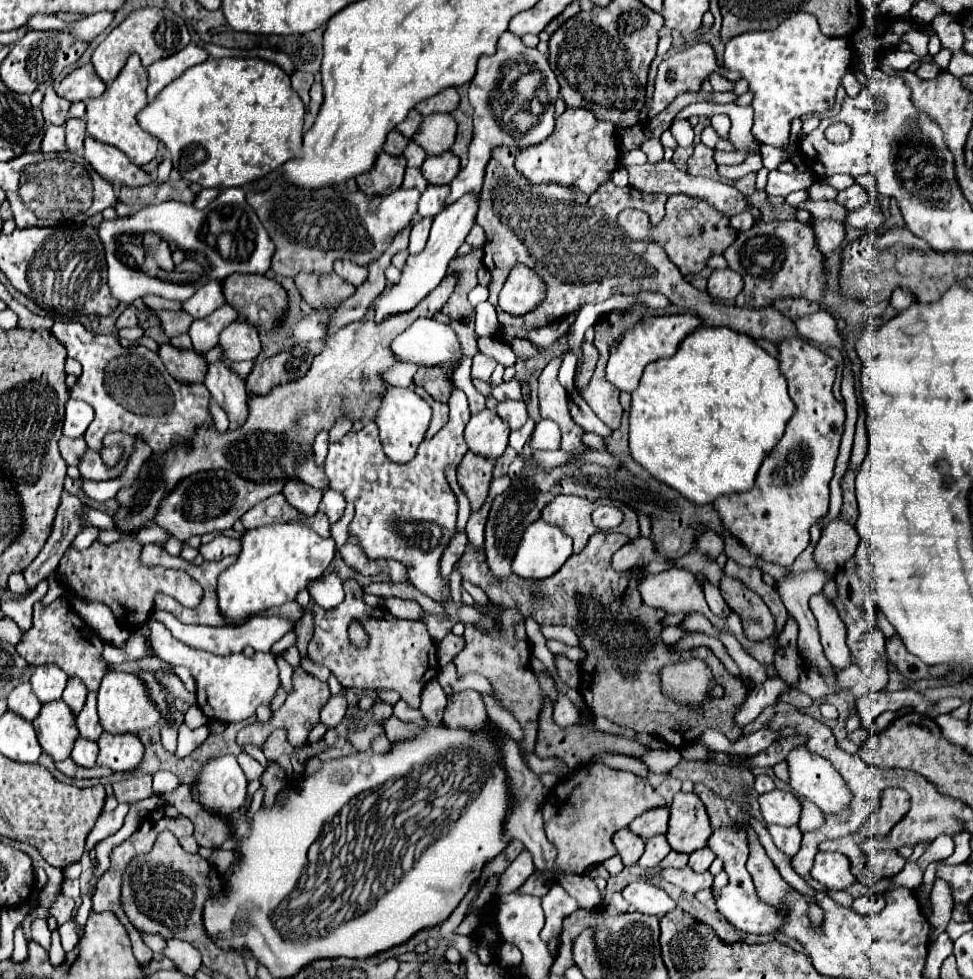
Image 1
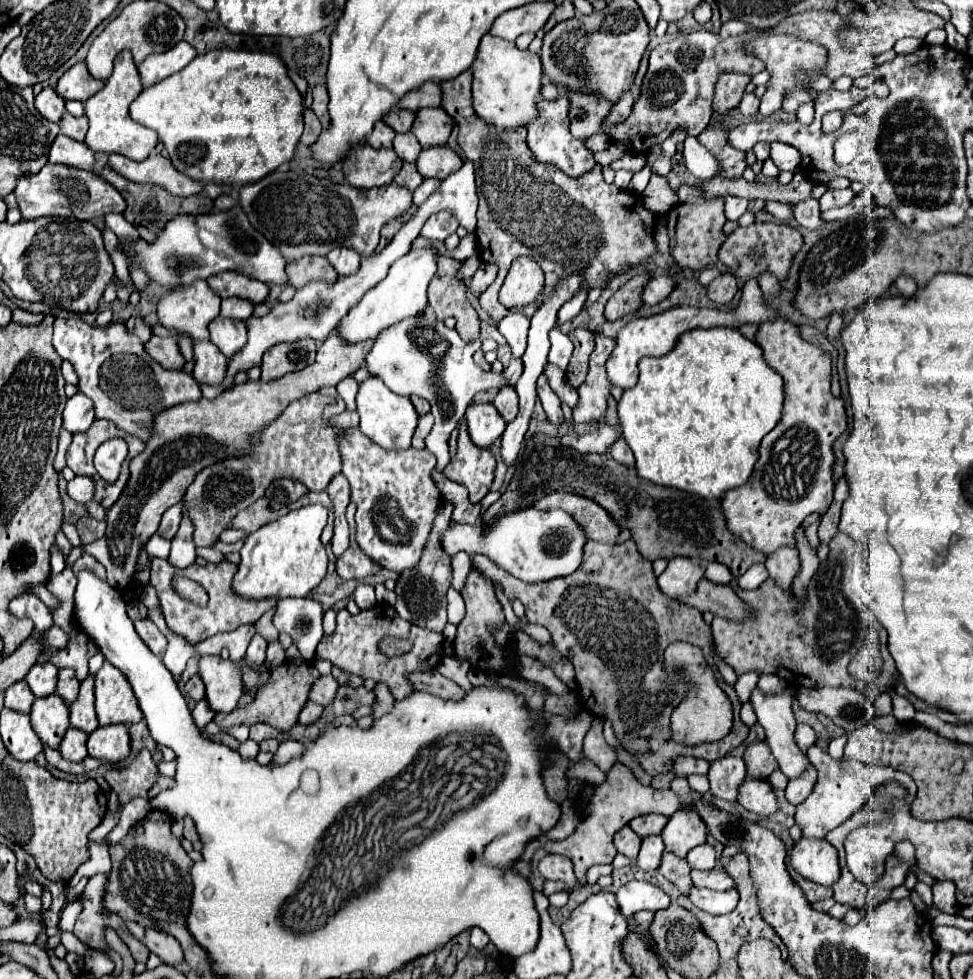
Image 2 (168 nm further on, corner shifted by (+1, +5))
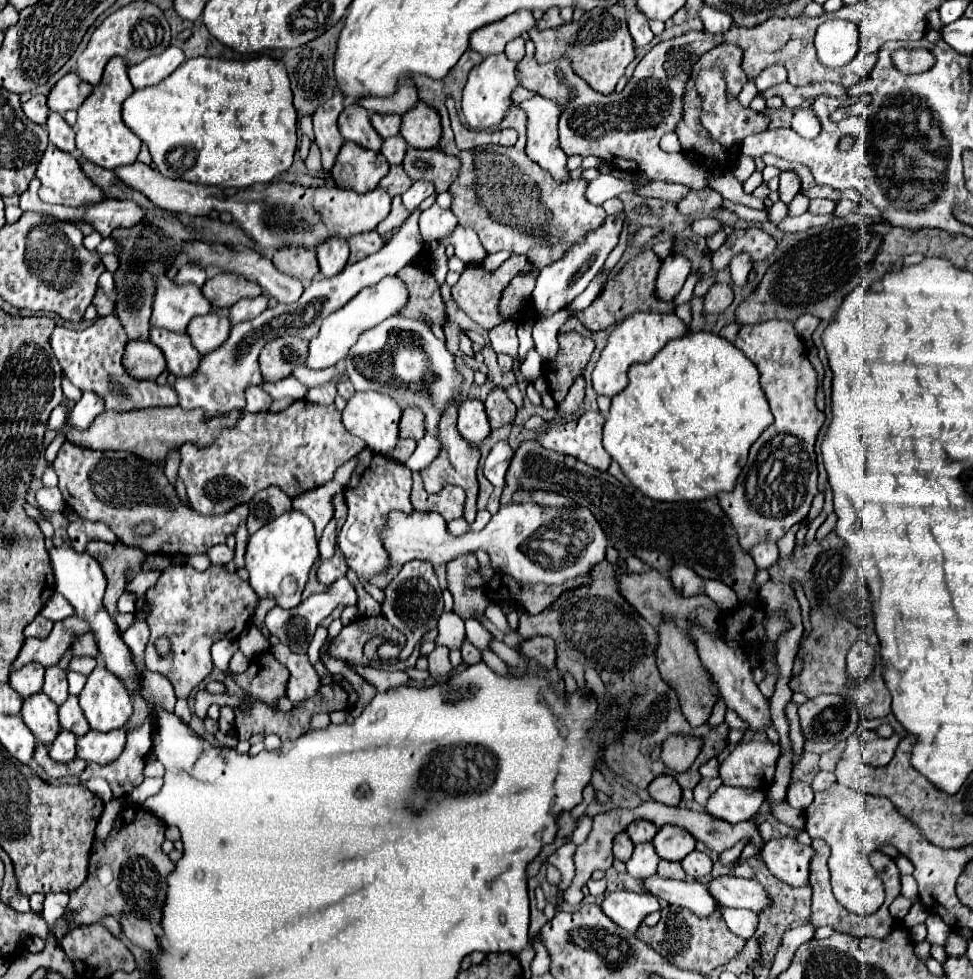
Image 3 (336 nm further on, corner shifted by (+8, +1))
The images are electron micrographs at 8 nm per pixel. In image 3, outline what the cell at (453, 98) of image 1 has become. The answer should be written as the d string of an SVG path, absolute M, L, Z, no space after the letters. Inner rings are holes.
M399 78L397 82L397 90L391 96L365 96L359 98L359 104L367 110L367 112L379 112L379 114L405 114L409 108L413 108L417 104L419 96L417 96L417 88L413 84L411 78Z

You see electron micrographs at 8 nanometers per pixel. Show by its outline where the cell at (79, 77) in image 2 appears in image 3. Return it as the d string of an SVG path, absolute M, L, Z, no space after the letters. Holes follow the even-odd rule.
M75 72L65 74L49 92L47 96L47 106L53 112L65 114L69 110L77 110L81 102L93 92L93 86L83 82Z

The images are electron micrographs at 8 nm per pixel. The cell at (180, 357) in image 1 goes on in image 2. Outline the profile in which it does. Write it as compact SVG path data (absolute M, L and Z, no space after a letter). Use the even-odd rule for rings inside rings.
M152 336L144 346L146 346L146 352L150 354L150 358L156 360L166 370L182 370L186 364L174 336L166 336L166 338Z

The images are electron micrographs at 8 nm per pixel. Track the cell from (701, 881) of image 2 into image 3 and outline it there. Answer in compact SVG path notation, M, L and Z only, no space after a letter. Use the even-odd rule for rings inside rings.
M721 876L707 884L709 894L721 902L725 908L747 908L761 914L771 900L767 890L757 880L745 880L737 876Z

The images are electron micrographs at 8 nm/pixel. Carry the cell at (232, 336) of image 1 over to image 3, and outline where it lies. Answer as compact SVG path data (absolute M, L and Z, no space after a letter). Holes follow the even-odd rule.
M211 310L207 316L197 316L187 326L187 334L199 354L207 354L219 348L229 336L229 330L231 322L219 310Z

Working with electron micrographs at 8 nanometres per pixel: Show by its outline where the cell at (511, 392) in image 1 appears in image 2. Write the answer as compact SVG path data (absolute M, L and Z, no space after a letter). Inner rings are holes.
M512 358L510 364L508 364L508 368L504 368L502 374L504 374L504 378L508 378L508 384L510 386L516 386L516 382L518 382L518 378L522 374L522 360Z

